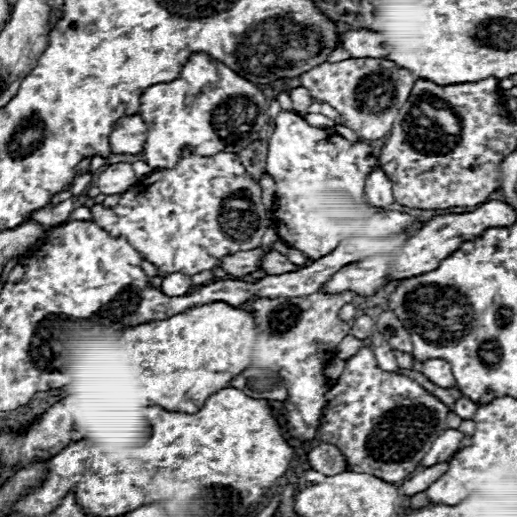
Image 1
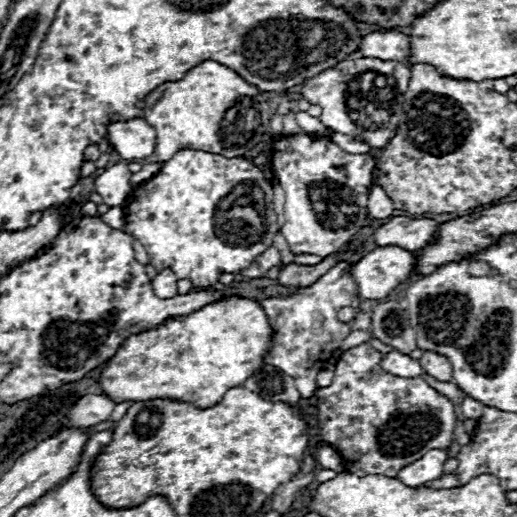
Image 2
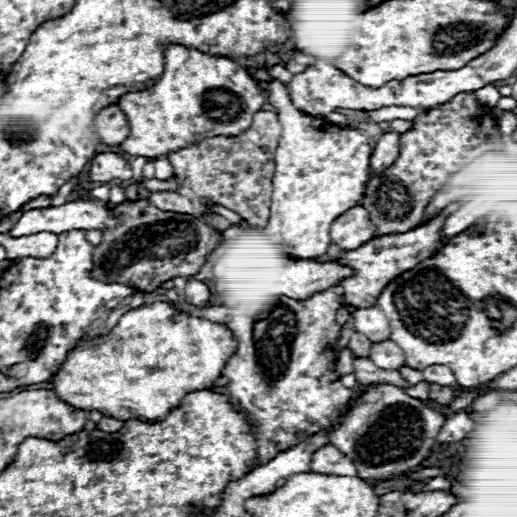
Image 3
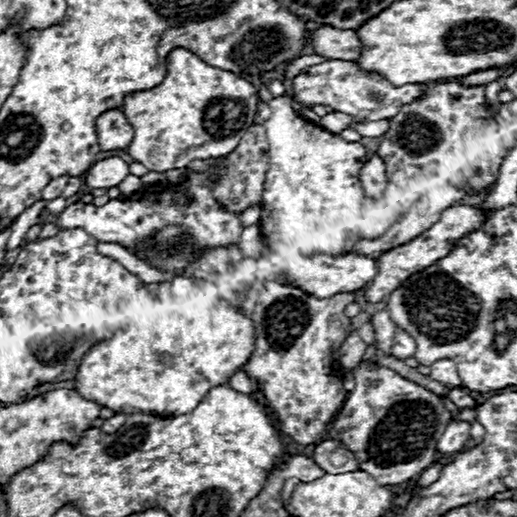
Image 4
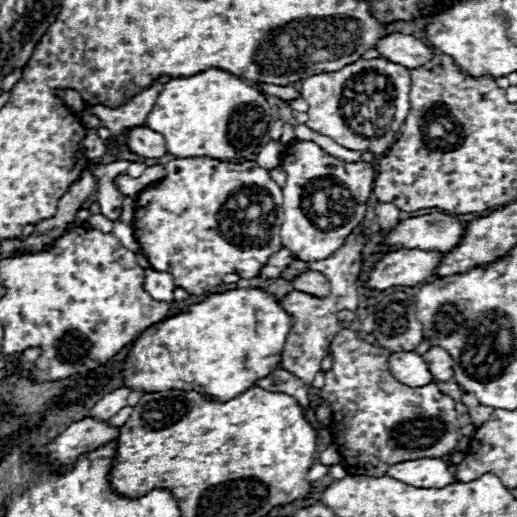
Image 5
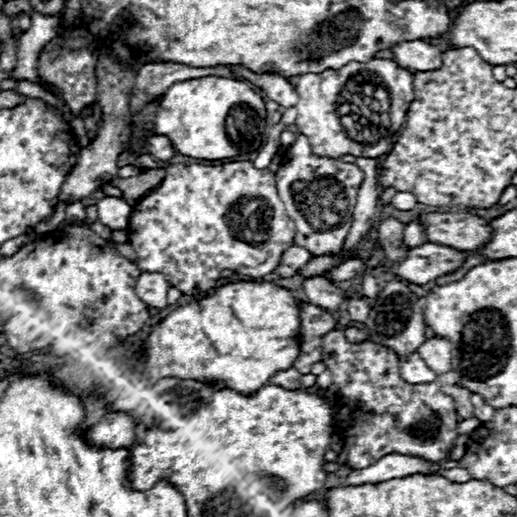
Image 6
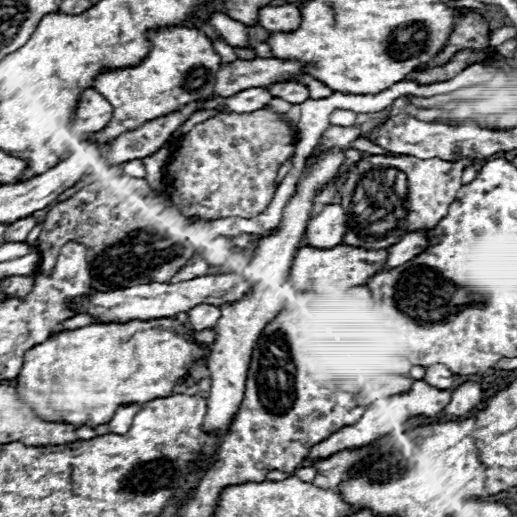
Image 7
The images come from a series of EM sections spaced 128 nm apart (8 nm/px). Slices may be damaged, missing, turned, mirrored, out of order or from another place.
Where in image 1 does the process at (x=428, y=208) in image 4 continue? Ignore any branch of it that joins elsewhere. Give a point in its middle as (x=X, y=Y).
(x=72, y=296)

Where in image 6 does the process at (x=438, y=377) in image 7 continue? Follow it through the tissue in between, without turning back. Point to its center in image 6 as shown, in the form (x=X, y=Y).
(x=435, y=353)

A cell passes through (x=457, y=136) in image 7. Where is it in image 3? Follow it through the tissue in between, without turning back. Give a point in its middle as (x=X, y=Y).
(x=384, y=154)

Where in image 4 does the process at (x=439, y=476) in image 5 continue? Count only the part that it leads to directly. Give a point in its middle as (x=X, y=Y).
(x=458, y=433)

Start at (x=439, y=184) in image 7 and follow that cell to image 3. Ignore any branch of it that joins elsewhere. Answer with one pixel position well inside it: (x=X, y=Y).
(x=447, y=138)

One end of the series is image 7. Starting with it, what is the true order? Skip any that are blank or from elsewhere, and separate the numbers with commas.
7, 3, 4, 1, 2, 5, 6

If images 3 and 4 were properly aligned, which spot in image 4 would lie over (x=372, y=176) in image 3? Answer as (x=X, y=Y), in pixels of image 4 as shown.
(x=366, y=179)

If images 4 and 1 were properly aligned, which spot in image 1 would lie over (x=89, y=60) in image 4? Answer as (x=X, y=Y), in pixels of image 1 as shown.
(x=95, y=57)

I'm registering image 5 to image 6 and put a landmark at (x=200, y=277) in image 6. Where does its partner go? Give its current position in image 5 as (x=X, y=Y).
(x=204, y=280)

